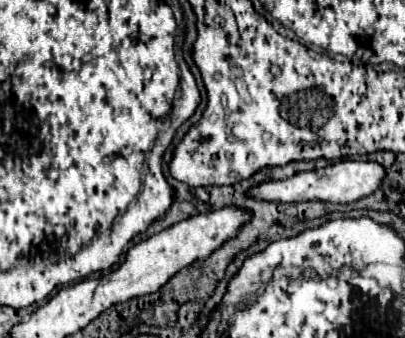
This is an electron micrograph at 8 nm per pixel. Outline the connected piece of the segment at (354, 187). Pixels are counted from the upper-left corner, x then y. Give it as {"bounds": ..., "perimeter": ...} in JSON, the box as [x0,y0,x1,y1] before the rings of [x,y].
{"bounds":[249,160,385,202],"perimeter":[[[341,160],[339,164],[313,170],[299,172],[287,180],[279,182],[263,182],[257,188],[251,188],[249,194],[259,200],[275,200],[275,202],[305,202],[305,200],[321,200],[321,202],[355,202],[363,196],[373,194],[385,178],[385,168],[379,162],[357,162],[357,160]]]}

